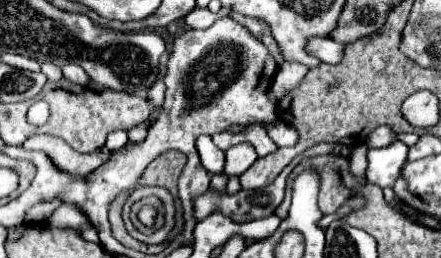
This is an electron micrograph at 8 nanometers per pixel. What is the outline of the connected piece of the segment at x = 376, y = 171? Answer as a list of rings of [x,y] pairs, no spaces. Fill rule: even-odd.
[[[394,141],[382,149],[368,151],[368,171],[366,177],[378,187],[388,187],[398,179],[402,165],[406,163],[408,147],[402,141]]]

